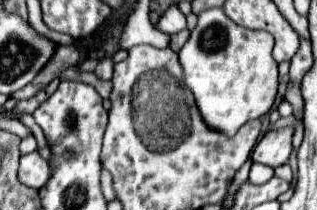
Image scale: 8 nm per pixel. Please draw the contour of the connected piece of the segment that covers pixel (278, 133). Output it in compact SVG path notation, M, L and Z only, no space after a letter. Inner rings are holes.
M291 128L269 130L259 140L259 144L255 146L255 150L251 154L251 160L253 162L259 162L259 164L265 164L265 166L271 166L271 168L277 168L277 166L287 164L289 154L291 154L291 148L293 148L291 136L293 136L293 130Z

